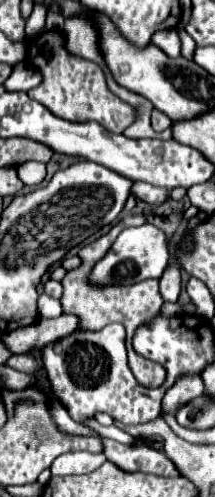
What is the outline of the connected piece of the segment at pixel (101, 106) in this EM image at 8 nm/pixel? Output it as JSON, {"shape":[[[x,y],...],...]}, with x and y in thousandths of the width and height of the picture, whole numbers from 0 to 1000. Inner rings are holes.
{"shape":[[[223,60],[177,76],[149,76],[130,85],[126,101],[126,125],[195,145],[186,173],[130,181],[126,189],[195,213],[233,217],[251,233],[298,241],[344,241],[344,245],[447,241],[456,249],[474,249],[493,262],[530,270],[567,270],[633,241],[633,217],[586,209],[577,201],[558,201],[502,181],[465,133],[447,133],[400,117],[344,113],[307,101],[302,78],[284,64]]]}

